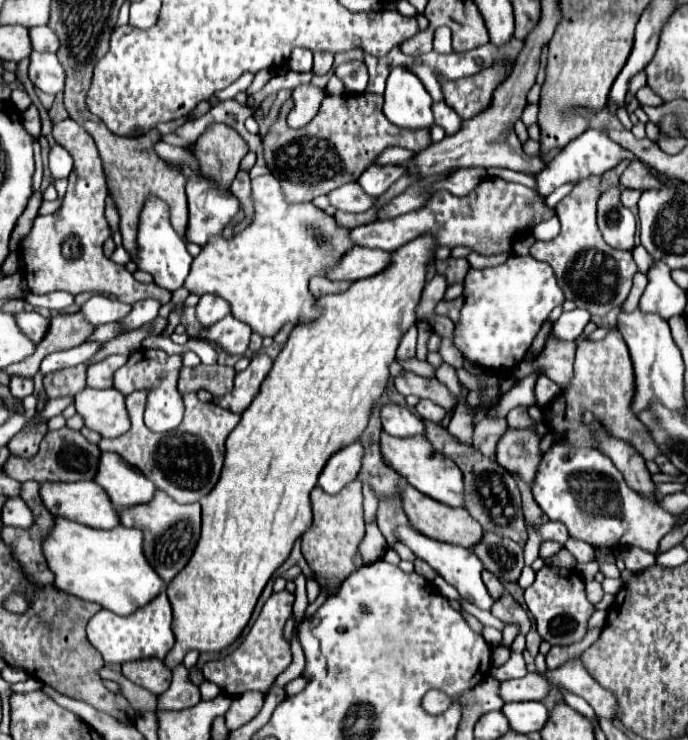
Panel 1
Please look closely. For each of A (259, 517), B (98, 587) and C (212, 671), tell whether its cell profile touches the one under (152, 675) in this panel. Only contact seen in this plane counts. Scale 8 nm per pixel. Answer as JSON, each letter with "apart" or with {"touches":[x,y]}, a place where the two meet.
{"A":{"touches":[166,665]},"B":"apart","C":"apart"}

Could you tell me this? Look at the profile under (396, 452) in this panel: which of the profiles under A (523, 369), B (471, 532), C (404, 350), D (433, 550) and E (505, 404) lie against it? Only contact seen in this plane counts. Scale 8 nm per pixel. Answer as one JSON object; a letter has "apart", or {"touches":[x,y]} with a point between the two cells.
{"A":"apart","B":{"touches":[431,497]},"C":"apart","D":"apart","E":"apart"}

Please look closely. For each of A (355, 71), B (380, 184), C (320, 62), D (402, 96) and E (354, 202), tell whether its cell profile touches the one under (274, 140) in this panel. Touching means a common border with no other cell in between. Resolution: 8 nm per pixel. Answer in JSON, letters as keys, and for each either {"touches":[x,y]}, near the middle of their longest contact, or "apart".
{"A":{"touches":[355,93]},"B":{"touches":[364,171]},"C":"apart","D":{"touches":[398,125]},"E":{"touches":[341,185]}}

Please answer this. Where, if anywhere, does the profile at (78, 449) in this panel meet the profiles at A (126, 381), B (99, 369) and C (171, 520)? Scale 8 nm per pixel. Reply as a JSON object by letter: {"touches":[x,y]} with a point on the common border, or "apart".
{"A":"apart","B":"apart","C":"apart"}

